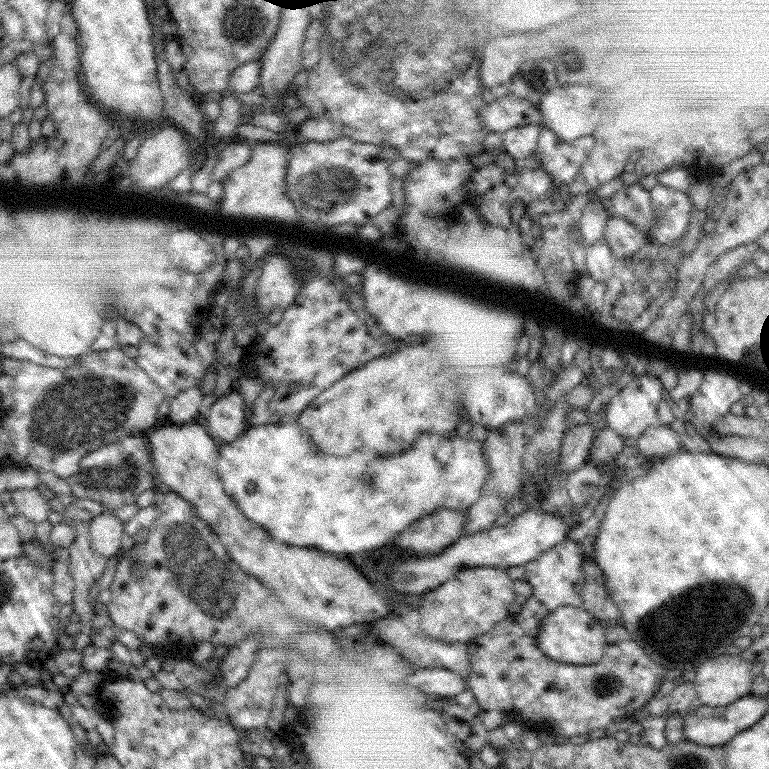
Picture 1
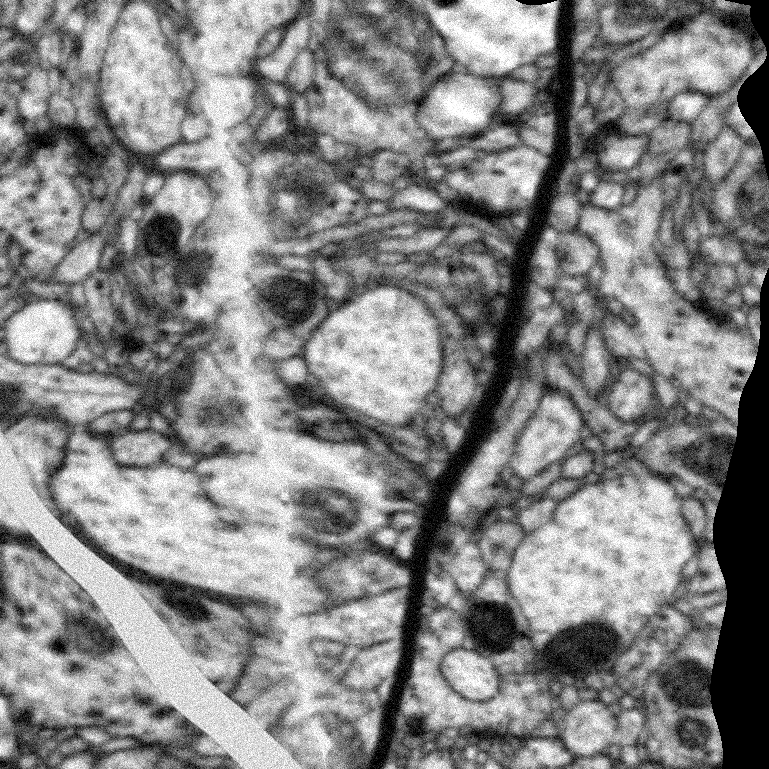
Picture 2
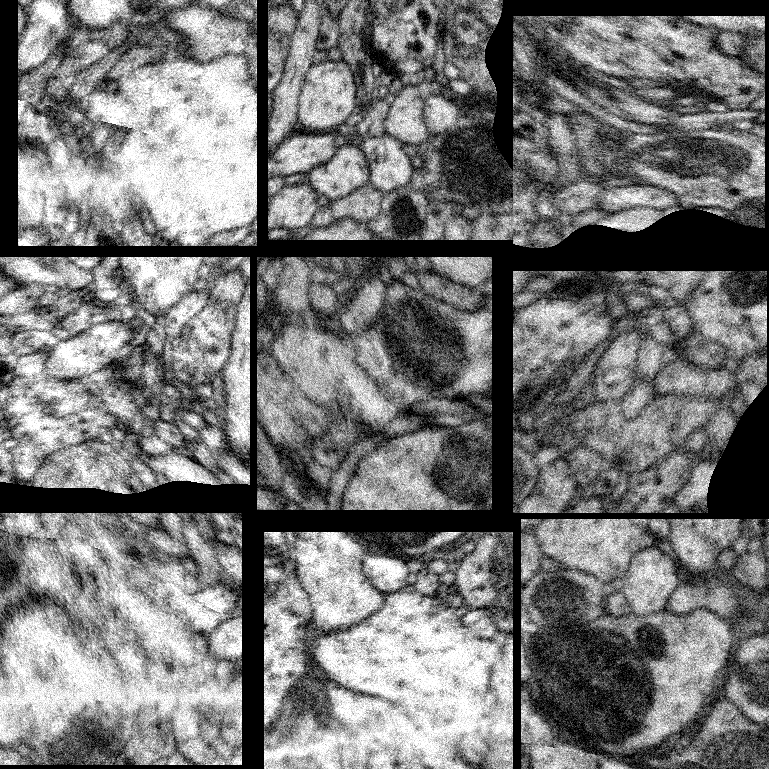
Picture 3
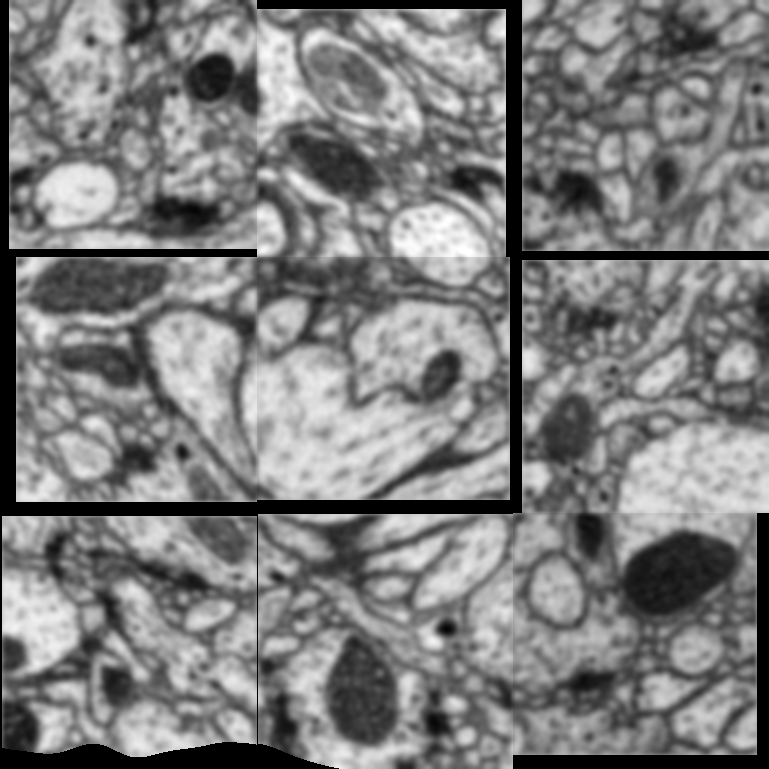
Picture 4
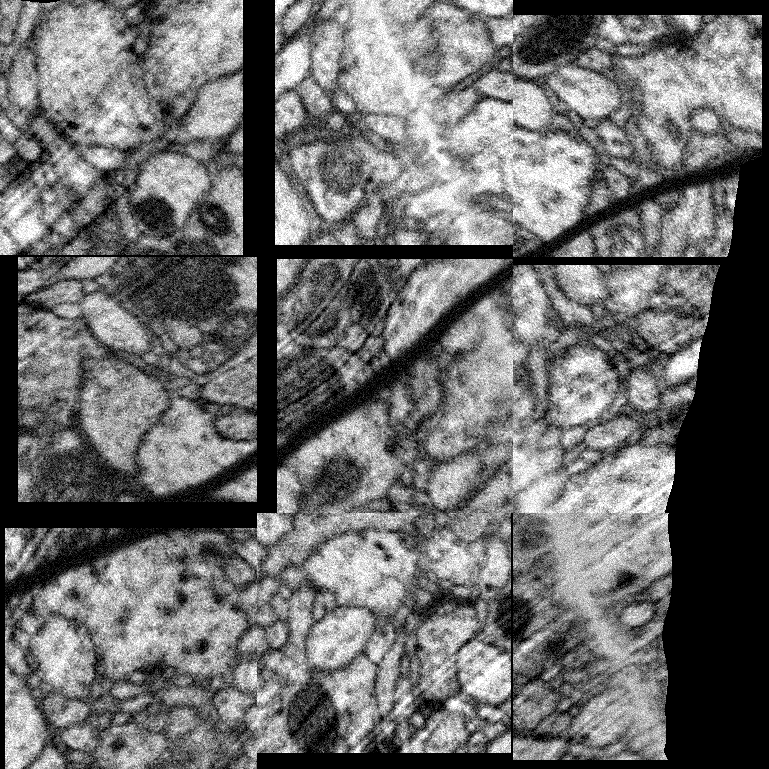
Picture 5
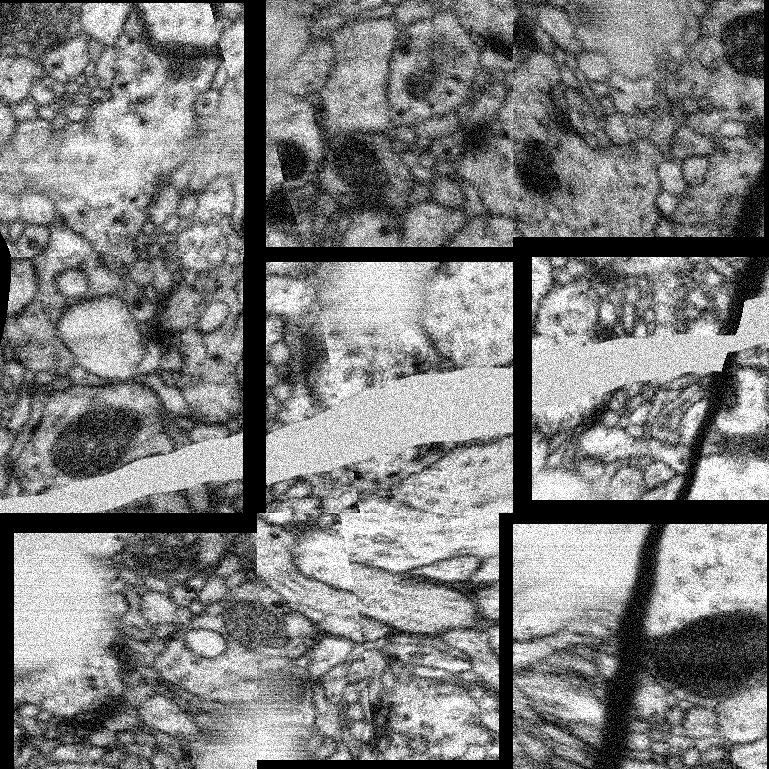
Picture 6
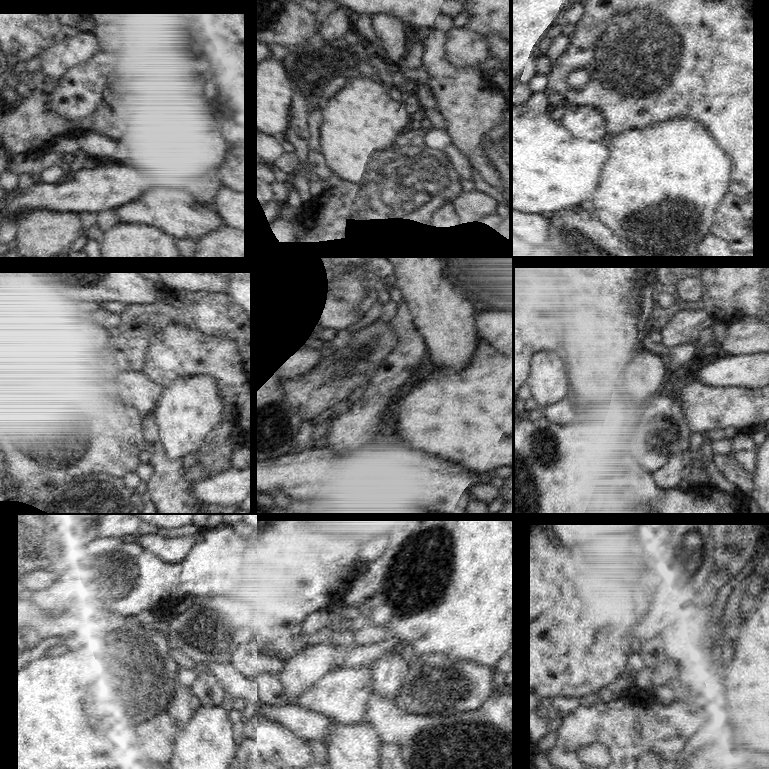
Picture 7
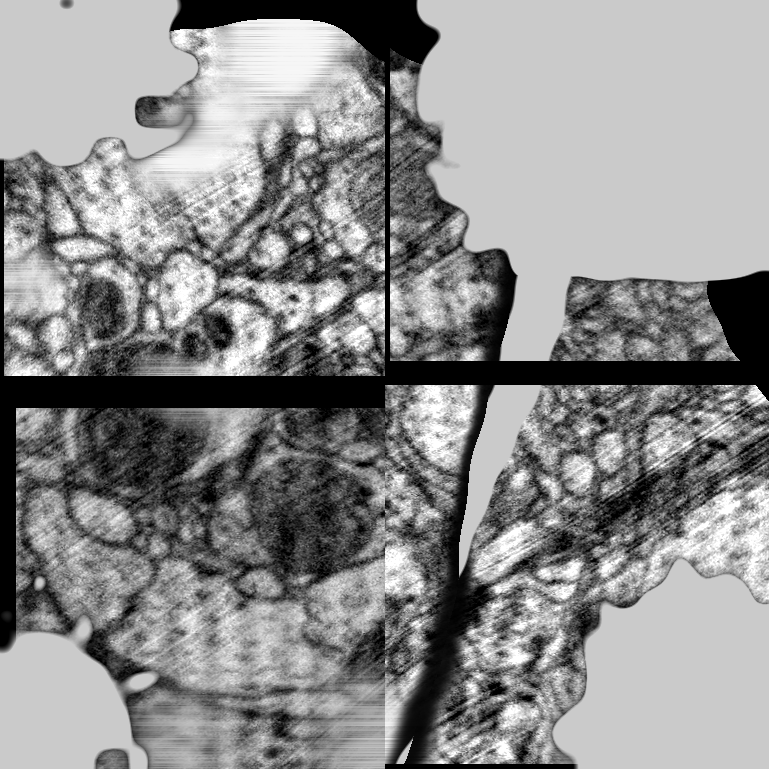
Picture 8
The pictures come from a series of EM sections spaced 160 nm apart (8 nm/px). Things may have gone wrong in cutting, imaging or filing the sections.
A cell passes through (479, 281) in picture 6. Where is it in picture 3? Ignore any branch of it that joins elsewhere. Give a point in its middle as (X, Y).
(405, 497)

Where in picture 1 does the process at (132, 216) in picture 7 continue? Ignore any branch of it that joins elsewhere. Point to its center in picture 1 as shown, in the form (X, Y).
(755, 753)

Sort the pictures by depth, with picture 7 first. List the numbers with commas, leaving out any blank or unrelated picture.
7, 3, 8, 5, 2, 4, 1, 6

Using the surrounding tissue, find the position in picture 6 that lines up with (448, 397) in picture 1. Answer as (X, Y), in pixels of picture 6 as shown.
(540, 454)

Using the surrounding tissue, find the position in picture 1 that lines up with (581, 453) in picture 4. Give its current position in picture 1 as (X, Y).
(560, 503)

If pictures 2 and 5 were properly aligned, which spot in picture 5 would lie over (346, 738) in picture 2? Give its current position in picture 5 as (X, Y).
(326, 696)

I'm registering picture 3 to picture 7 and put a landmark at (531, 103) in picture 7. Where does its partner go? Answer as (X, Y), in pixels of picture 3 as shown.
(445, 603)

